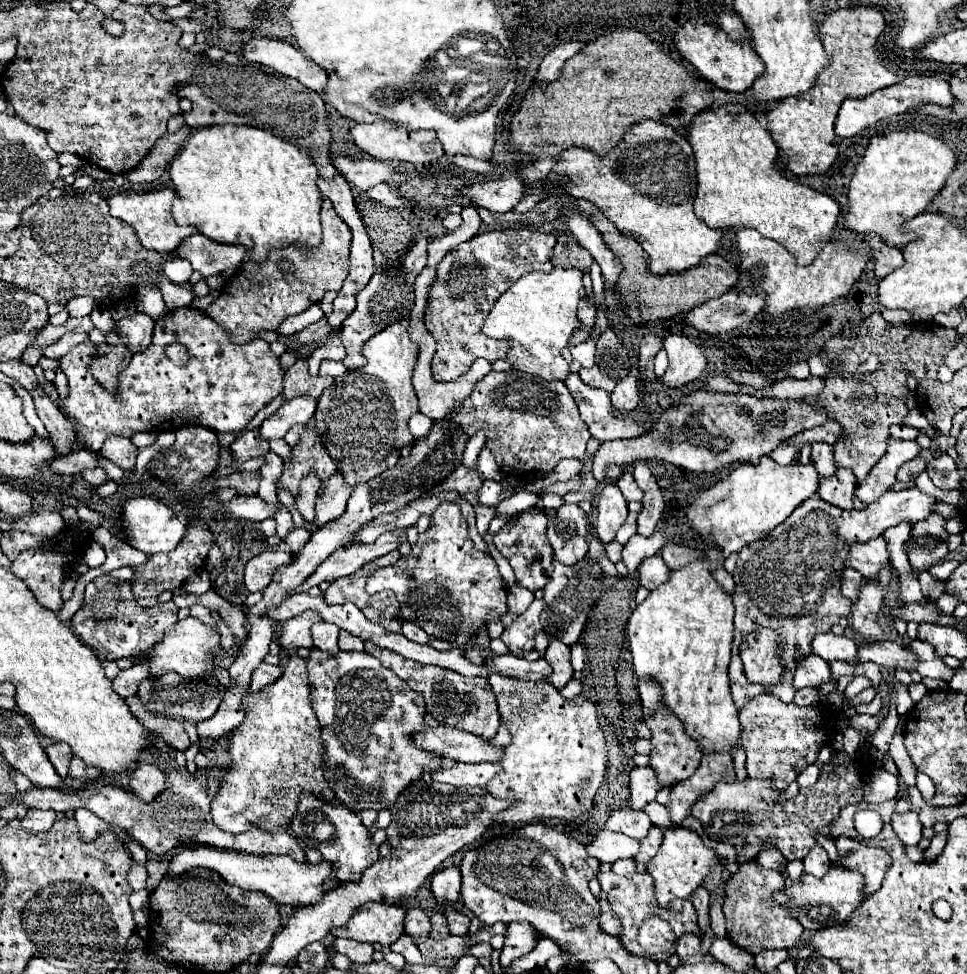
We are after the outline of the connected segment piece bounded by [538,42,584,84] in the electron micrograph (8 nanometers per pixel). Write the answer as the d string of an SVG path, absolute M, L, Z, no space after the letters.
M566 42L566 44L558 44L554 50L550 50L544 56L544 60L542 60L540 68L538 68L538 80L542 84L550 84L552 80L548 80L548 78L556 78L558 72L560 72L560 68L562 68L562 64L570 56L578 54L582 46L584 46L584 42Z

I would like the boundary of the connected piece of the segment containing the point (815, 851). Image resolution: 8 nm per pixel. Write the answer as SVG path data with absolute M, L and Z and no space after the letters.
M816 844L816 846L808 852L808 856L804 858L804 872L820 878L820 876L824 876L824 874L828 872L828 868L830 868L828 854L826 854L826 850L824 850L820 844Z

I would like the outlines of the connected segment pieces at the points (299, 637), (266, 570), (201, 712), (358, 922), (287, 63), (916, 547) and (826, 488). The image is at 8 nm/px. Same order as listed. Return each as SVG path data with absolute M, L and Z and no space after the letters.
M306 610L300 616L286 620L282 626L282 632L280 632L282 650L292 656L298 648L312 648L314 644L312 644L310 628L312 628L312 624L316 624L320 620L322 618L314 610Z
M268 550L254 556L244 568L244 584L250 592L264 590L272 582L272 574L278 566L290 564L292 556L282 550Z
M176 674L162 676L160 680L144 680L138 688L138 698L142 704L158 714L170 716L174 720L190 720L190 722L202 722L208 720L210 716L216 714L218 704L224 696L224 686L216 678L196 678L196 680L186 680Z
M364 904L342 928L330 932L336 938L350 938L368 944L394 944L404 930L404 910L396 904Z
M274 36L250 38L246 44L242 44L242 54L248 62L268 66L278 74L296 78L306 88L324 94L328 78L326 72L312 60L306 60L298 48L280 38Z
M930 514L926 520L912 524L910 538L906 540L906 554L914 570L926 570L936 562L936 548L948 544L948 532L944 530L946 520L938 514Z
M838 468L834 476L822 478L818 494L824 502L830 502L838 508L852 510L852 498L856 490L856 476L850 472L850 468Z

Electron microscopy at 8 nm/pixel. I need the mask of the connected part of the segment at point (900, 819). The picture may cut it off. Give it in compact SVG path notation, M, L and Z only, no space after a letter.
M908 810L908 812L904 812L904 814L894 812L894 814L892 814L892 828L894 828L896 836L898 836L906 846L918 844L920 838L922 838L922 824L920 824L918 814L916 814L914 810Z

